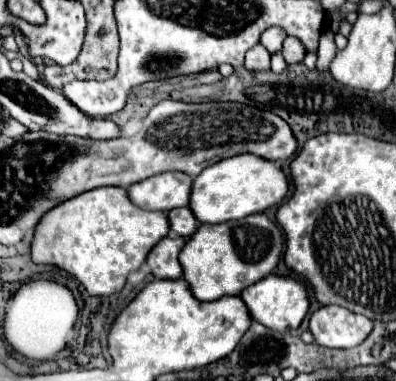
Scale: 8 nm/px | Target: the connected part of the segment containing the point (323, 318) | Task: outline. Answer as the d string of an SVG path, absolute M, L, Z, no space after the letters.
M323 306L309 320L315 342L325 348L355 348L369 336L371 328L369 318L343 306Z

